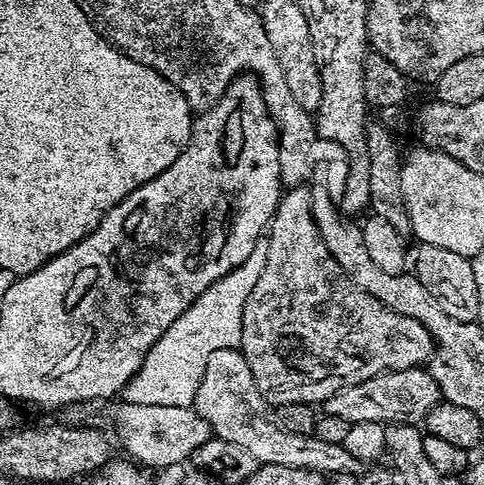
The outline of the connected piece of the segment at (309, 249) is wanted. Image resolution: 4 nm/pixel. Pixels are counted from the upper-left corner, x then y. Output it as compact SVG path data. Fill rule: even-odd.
M302 186L291 187L270 219L265 237L268 258L242 319L240 351L263 393L278 406L314 406L336 395L347 384L356 384L381 372L425 365L436 347L423 324L404 314L396 314L391 308L390 314L386 314L388 306L382 310L378 301L372 302L367 292L346 277L345 270L326 245L319 221L314 221L314 208L306 190ZM290 332L298 332L298 336L306 340L310 352L318 352L318 356L326 356L326 360L330 360L330 356L342 360L342 364L338 364L338 376L322 380L314 392L294 392L294 396L290 396L294 344L282 344L282 336L290 336ZM278 344L282 344L282 348L278 348Z

